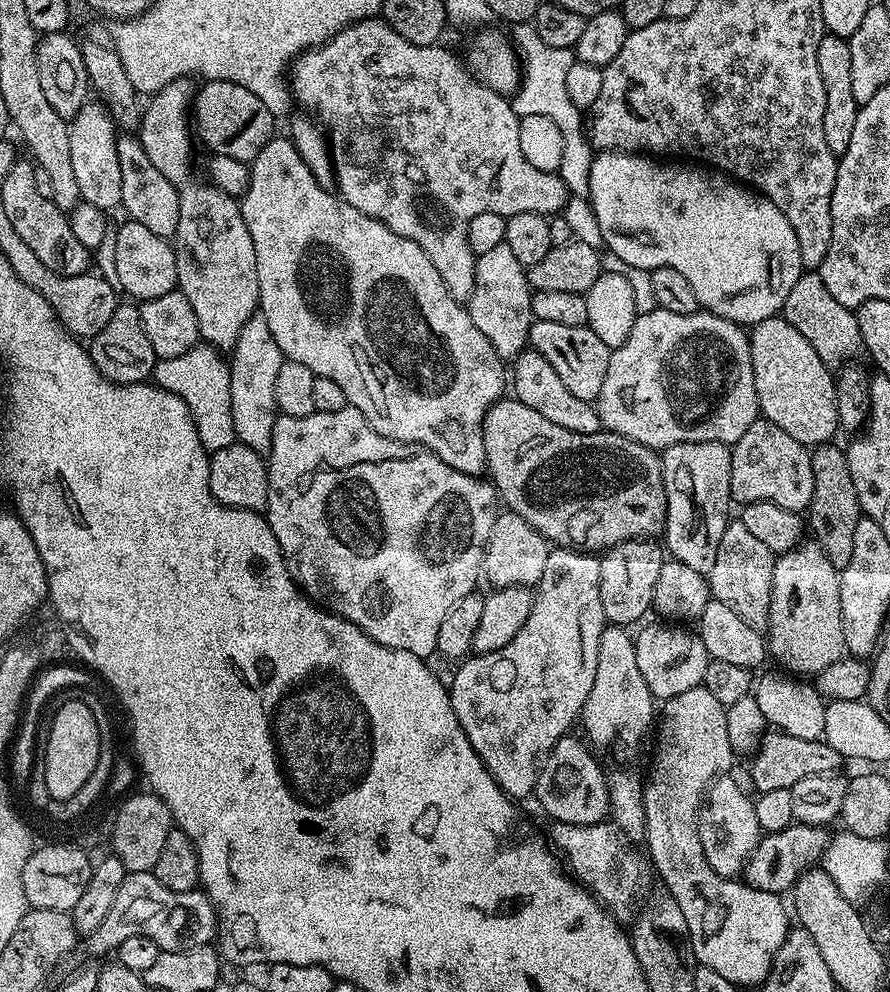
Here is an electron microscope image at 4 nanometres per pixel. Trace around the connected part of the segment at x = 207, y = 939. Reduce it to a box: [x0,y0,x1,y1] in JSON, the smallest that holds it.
[86,871,218,956]

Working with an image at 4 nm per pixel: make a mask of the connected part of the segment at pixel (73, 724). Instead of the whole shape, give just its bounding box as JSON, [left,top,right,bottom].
[45,698,99,800]

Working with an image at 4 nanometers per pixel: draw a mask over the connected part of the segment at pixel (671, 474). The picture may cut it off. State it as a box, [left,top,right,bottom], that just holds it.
[660,442,732,574]

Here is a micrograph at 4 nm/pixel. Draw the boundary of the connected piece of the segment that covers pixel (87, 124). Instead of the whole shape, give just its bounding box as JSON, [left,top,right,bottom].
[68,102,122,210]

